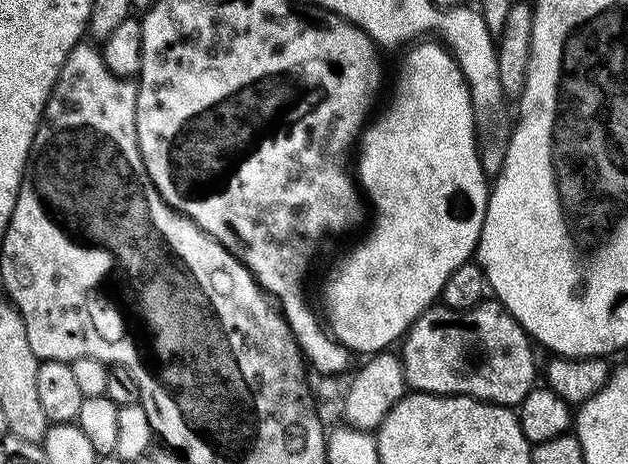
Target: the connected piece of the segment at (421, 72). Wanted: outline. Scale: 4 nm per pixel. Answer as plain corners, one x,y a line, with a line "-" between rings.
418,41
407,51
410,52
403,57
402,64
398,67
398,80
394,83
394,87
398,92
395,93
394,100
382,112
379,110
373,116
372,122
363,130
360,142
356,147
356,179
364,192
365,198
368,200
369,206
370,203
374,206
374,224
371,225
370,232
366,235
366,240
363,243
356,244
339,261
338,268
331,273
330,280
326,283
326,292
322,295
322,303
326,306
326,315
324,311
325,324
330,334
339,343
343,343
351,353
358,353
358,351
382,353
387,349
393,348
390,346
394,342
395,346
409,331
410,326
425,311
429,311
431,307
439,302
444,289
444,281
448,281
448,273
452,273
452,269
456,269
460,265
471,262
472,256
477,252
478,238
482,232
486,206
490,200
488,176
482,171
480,143
474,140
476,124
474,122
473,103
469,97
469,87
465,83
464,75
457,67
456,60
450,55
446,47
438,41

